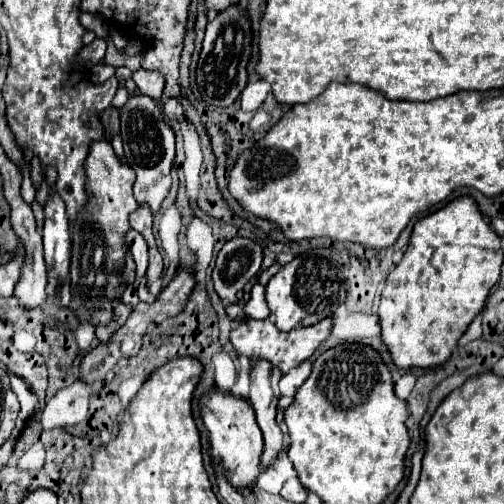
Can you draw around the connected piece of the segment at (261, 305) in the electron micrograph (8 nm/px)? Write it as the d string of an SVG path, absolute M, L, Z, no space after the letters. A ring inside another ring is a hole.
M254 284L252 292L250 292L250 300L246 302L244 310L246 310L248 318L268 318L270 316L262 284Z

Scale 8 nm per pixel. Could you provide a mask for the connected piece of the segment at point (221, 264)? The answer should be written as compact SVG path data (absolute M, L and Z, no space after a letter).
M232 238L218 252L212 272L214 288L224 304L236 304L240 290L258 274L262 248L248 238Z

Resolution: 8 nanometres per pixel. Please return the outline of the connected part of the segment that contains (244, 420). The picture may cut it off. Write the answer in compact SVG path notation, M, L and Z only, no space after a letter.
M218 388L200 400L202 420L210 432L210 450L216 460L222 462L226 478L234 488L252 488L260 474L260 454L264 448L262 432L256 424L256 414L248 400L234 394L226 394Z

